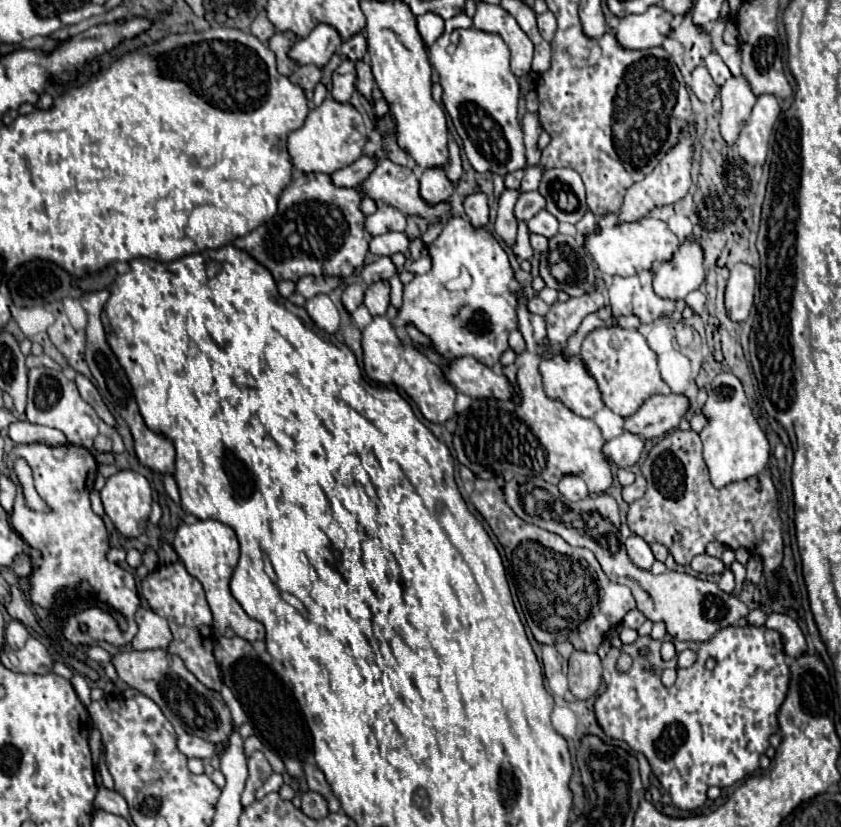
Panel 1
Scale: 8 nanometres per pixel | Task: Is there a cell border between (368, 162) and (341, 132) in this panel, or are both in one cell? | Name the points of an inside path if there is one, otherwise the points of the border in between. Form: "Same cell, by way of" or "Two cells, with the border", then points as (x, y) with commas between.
Two cells, with the border (330, 176), (334, 171), (351, 165), (363, 155)

